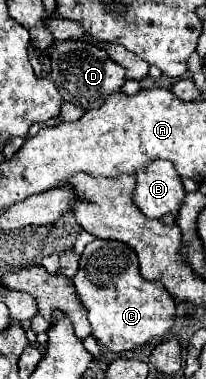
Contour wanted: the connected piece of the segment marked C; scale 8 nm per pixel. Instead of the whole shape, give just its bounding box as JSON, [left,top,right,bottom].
[73,238,175,352]

